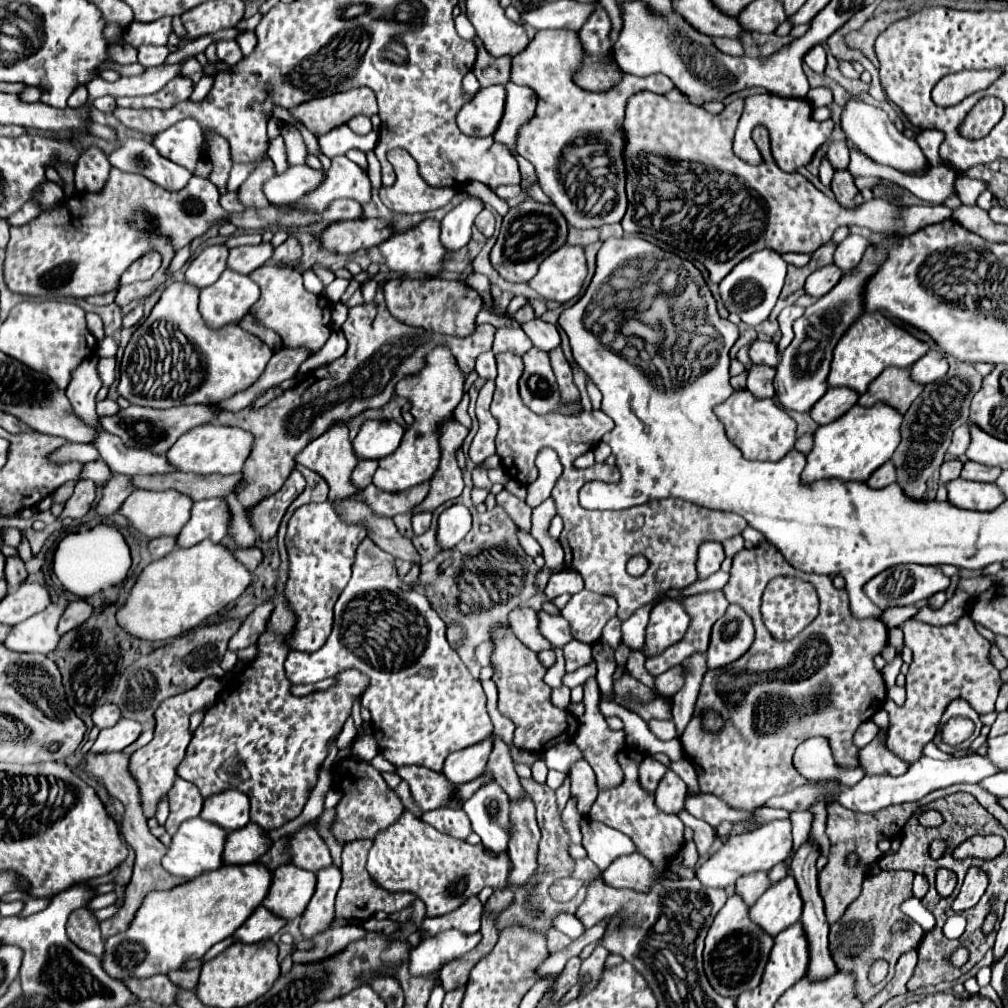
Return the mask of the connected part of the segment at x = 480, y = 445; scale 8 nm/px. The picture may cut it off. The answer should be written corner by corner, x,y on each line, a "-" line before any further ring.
489,379
484,383
484,387
480,389
478,401
476,401
476,417
478,417
478,433
470,445
470,459
474,463
482,463
486,457
490,457
496,451
494,439
496,439
496,431
498,425
494,423
494,417
490,415
490,401
492,401
492,393
494,393
495,380

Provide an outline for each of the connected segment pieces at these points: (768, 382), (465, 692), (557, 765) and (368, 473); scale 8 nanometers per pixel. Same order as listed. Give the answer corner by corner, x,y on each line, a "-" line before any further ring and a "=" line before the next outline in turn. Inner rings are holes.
750,365
748,367
748,381
746,387
756,395
756,397
774,397
774,367
768,365
=
364,539
356,551
356,561
352,565
352,579
350,583
344,587
340,599
336,601
336,607
334,607
334,627
332,627
332,633
328,637
328,641
324,643
322,649
318,649
316,653
300,653
300,651
290,651
286,661
284,661
284,667
286,667
286,677
290,679
292,685
310,685
310,683
318,683
326,677
336,677
338,673
342,671
348,671
348,669
356,669
360,671
362,675
368,677
368,687
364,689
362,693
362,707
368,707
370,713
372,713
372,727
374,727
374,737
380,745
380,753
384,755
384,759
388,759
392,765
400,767
400,765
422,765
422,767
428,767
432,771
440,771
442,769
442,763
444,759
454,753
454,751
460,751
464,747
470,747
470,745
476,745
476,743
482,743
484,739
488,739
492,735
492,719
488,715
488,709
486,709
486,695
482,691
482,685
478,679
474,679
470,675
470,671
466,669
466,665
460,661
458,653
446,643
446,631
444,631
444,621
438,617
436,611
432,611
432,605
430,601
426,599
424,593
420,591
414,591
414,589
408,589
402,579
398,577
396,573
396,565
394,565
394,559
392,555
388,555
386,551
382,551
372,539
=
558,743
550,751
544,751
544,763
548,769
556,769
566,773
570,769
570,763
578,761
582,757
576,743
=
358,461
356,469
352,471
352,483
358,489
364,489
366,485
372,483
372,477
374,477
376,467
378,467
378,463
374,463
374,461

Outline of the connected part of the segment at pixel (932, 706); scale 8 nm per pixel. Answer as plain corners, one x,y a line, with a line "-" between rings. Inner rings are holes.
962,615
956,623
944,627
908,619
902,623
902,629
904,645
914,651
914,659
906,673
908,697
902,707
898,707
894,701
886,701
884,707
888,707
890,717
888,747
896,757
910,765
922,757
922,749
934,739
942,711
952,699
966,699
980,715
992,713
1002,681
998,669
988,661
990,641
976,631
968,615

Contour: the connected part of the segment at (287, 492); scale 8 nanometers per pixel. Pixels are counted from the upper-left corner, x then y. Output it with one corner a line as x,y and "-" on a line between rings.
294,469
290,473
290,477
284,481
280,491
264,497
260,503
256,503
248,511
252,527
258,531
258,539
262,543
268,543
270,539
276,537
278,525
280,525
286,509
304,491
304,485
306,485
304,475
298,469

